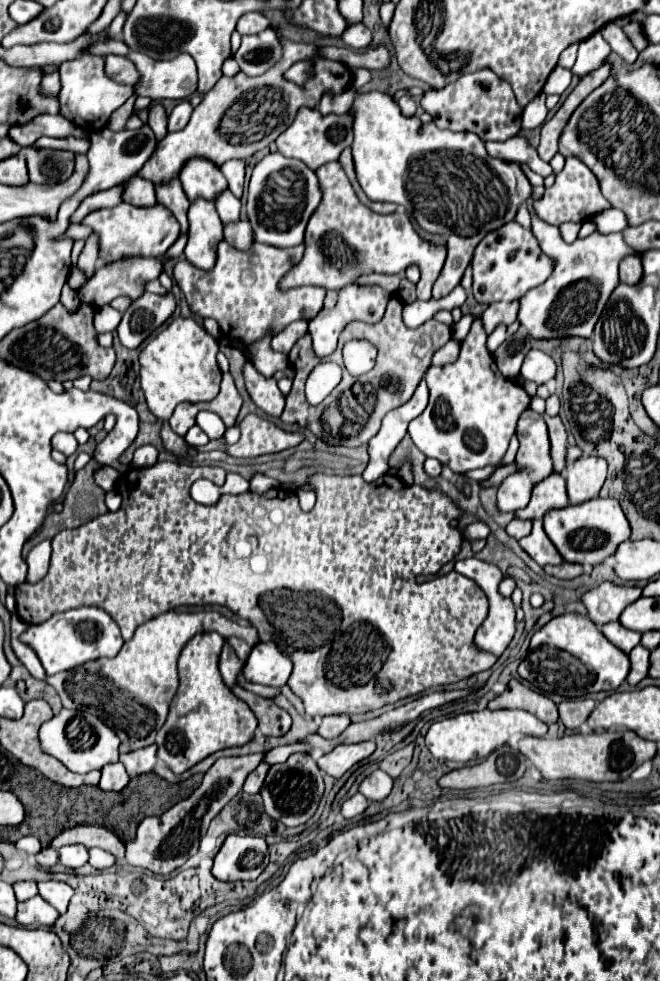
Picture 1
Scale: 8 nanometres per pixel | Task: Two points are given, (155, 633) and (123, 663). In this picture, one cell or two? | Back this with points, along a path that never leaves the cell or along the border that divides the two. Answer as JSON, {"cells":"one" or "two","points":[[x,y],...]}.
{"cells":"one","points":[[134,645]]}

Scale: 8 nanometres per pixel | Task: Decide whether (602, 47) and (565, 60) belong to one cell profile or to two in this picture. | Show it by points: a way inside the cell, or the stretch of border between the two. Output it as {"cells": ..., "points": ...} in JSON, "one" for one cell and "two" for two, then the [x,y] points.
{"cells":"two","points":[[571,69],[577,58],[579,43]]}

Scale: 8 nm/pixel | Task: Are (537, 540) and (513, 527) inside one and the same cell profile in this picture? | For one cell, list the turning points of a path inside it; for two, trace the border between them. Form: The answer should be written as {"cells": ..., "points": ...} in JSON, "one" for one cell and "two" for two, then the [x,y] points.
{"cells":"two","points":[[519,541],[531,532],[531,521]]}

